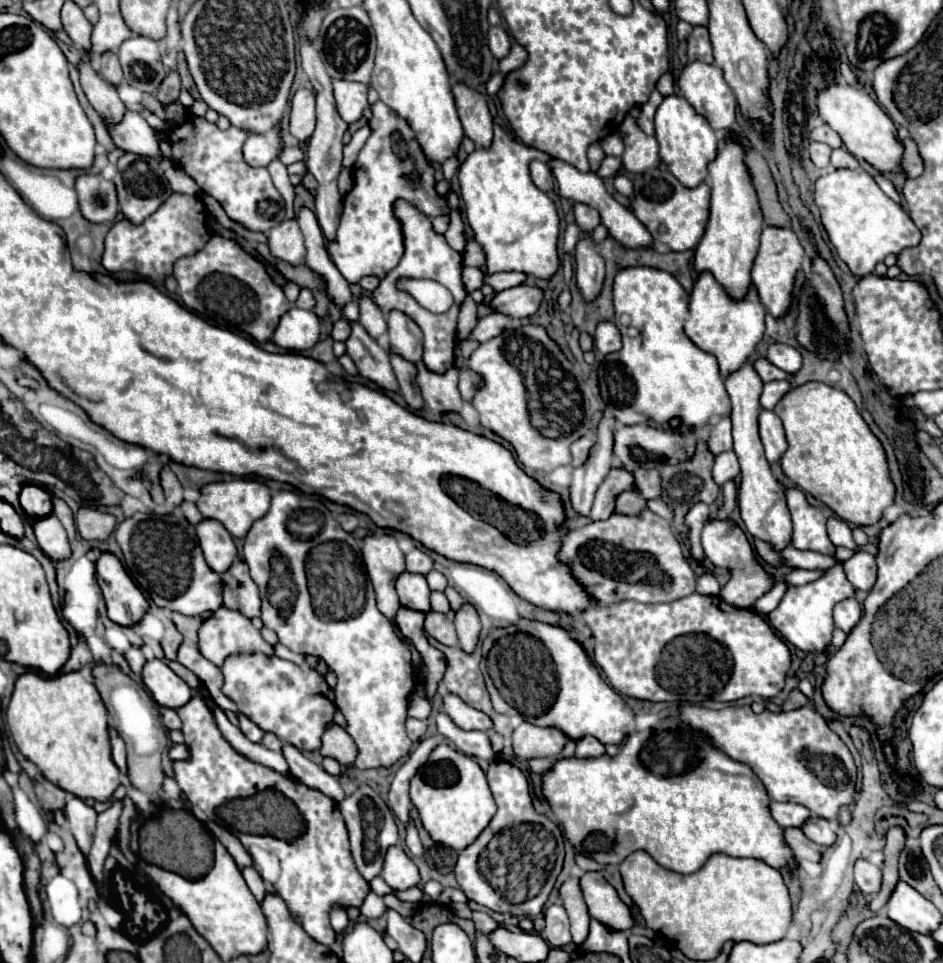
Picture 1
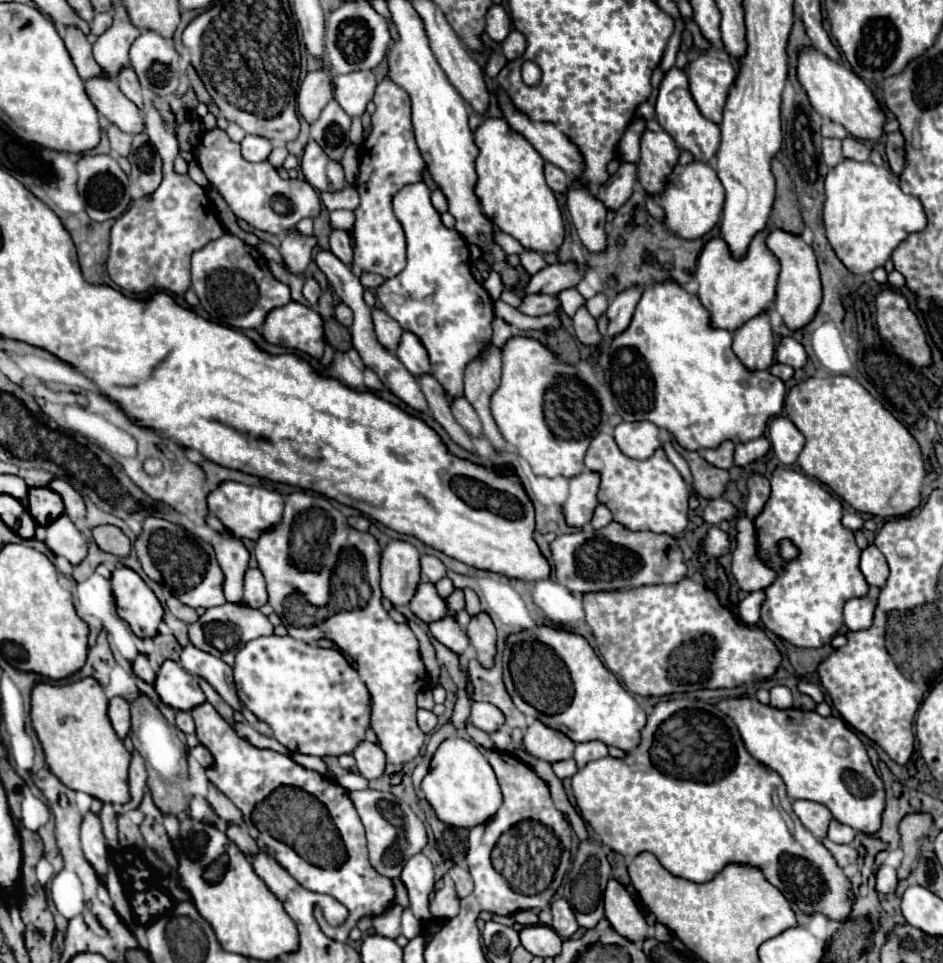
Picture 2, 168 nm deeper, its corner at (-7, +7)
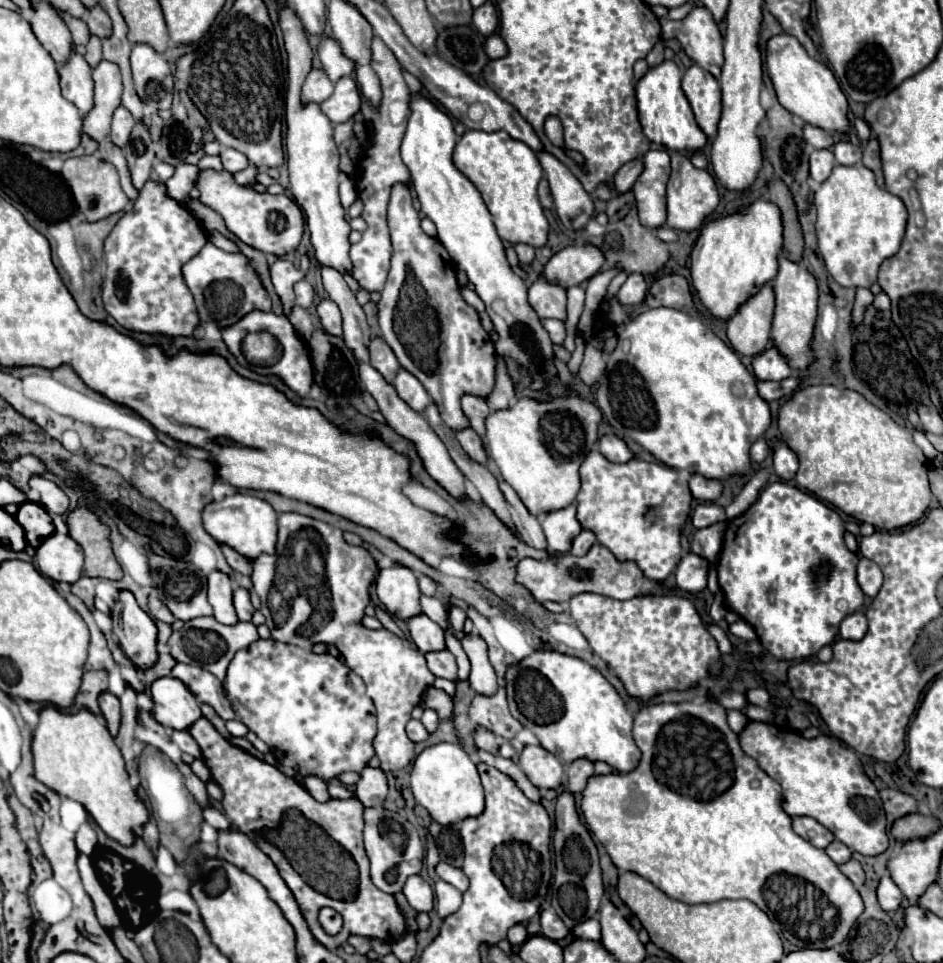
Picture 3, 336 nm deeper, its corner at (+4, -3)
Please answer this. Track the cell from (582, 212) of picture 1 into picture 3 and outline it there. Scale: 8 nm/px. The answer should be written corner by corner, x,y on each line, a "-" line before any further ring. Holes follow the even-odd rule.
635,158
635,160
629,160
627,164
623,164
615,176
615,188
619,194
631,190
631,186
635,184
635,180
639,178
639,174
643,172
643,160
641,158

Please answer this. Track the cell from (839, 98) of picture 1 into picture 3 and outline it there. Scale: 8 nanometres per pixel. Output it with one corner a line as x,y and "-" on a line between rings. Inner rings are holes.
789,34
771,36
767,40
765,64
783,108
787,108
791,114
797,114
803,122
811,122
813,126
823,126
823,130
829,130
829,132
851,130
847,120
849,106
847,106
845,94
839,88
839,82
823,62
811,58
803,50
803,46
795,36
789,36

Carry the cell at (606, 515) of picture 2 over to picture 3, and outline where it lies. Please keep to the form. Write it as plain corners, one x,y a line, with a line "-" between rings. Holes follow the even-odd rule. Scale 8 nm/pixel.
583,530
575,540
573,540
573,548
571,554
573,556
583,556
589,552
589,548
595,544
595,534
591,534
589,530

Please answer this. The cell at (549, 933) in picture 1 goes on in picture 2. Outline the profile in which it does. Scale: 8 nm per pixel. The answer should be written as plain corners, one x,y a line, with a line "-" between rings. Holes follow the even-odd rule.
560,898
552,904
552,916
554,916
552,928
558,932
558,936
570,938
578,930
578,922
574,918
574,912
564,898

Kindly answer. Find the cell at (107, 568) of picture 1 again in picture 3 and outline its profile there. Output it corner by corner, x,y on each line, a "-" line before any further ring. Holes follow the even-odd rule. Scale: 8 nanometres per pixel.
127,590
121,592
113,612
119,612
115,616
115,624
119,624
117,636
125,656
139,670
151,668
157,662
157,626
153,618
139,608
133,594

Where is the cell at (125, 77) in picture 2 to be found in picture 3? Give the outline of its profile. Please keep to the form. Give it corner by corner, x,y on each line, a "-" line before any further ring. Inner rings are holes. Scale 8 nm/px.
123,106
119,110
115,110
115,118
113,118
113,124
111,124
111,142
115,146
123,148
127,144
127,140
129,140
133,124
135,124
133,116

